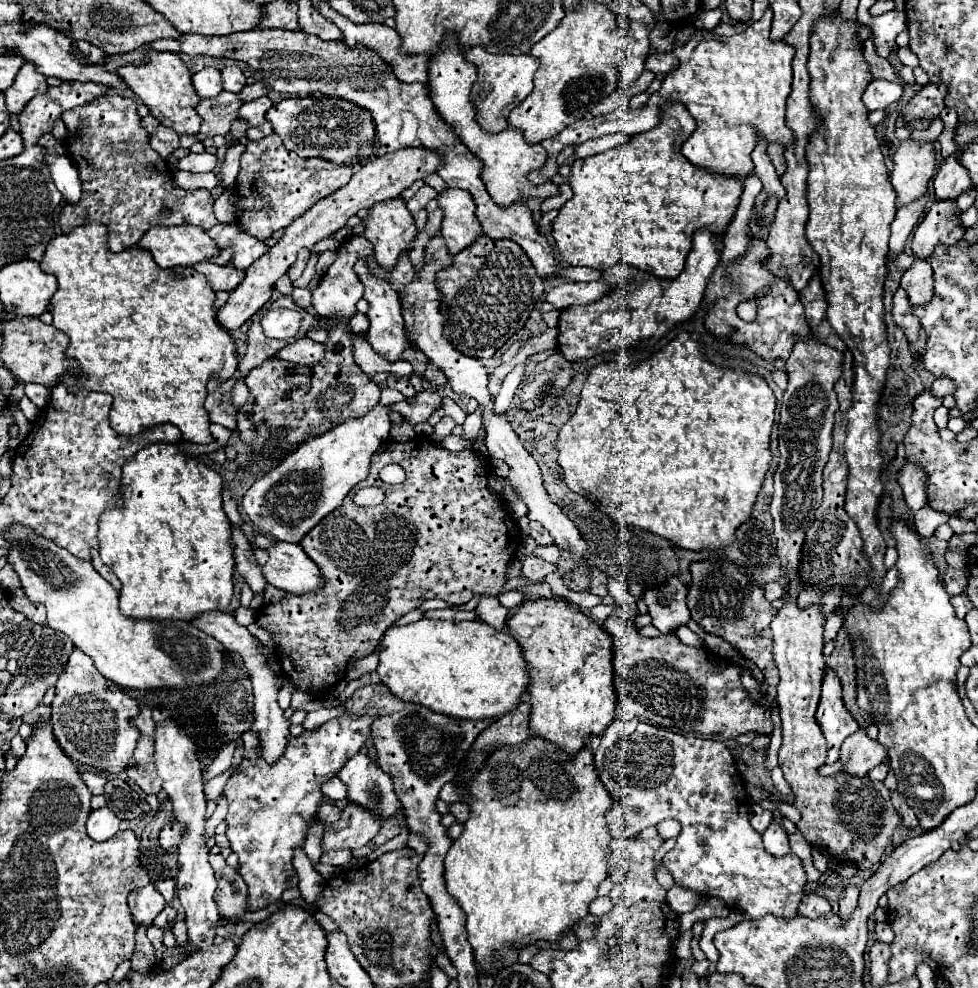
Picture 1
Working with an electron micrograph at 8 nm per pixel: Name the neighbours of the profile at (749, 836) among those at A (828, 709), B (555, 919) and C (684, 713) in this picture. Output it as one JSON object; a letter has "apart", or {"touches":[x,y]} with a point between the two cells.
{"A":"apart","B":{"touches":[608,793]},"C":{"touches":[667,728]}}

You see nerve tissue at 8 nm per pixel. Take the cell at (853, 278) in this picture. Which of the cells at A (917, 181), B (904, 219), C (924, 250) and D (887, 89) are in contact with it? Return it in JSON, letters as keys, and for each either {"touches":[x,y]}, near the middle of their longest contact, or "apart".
{"A":{"touches":[893,188]},"B":{"touches":[890,234]},"C":"apart","D":{"touches":[862,96]}}

